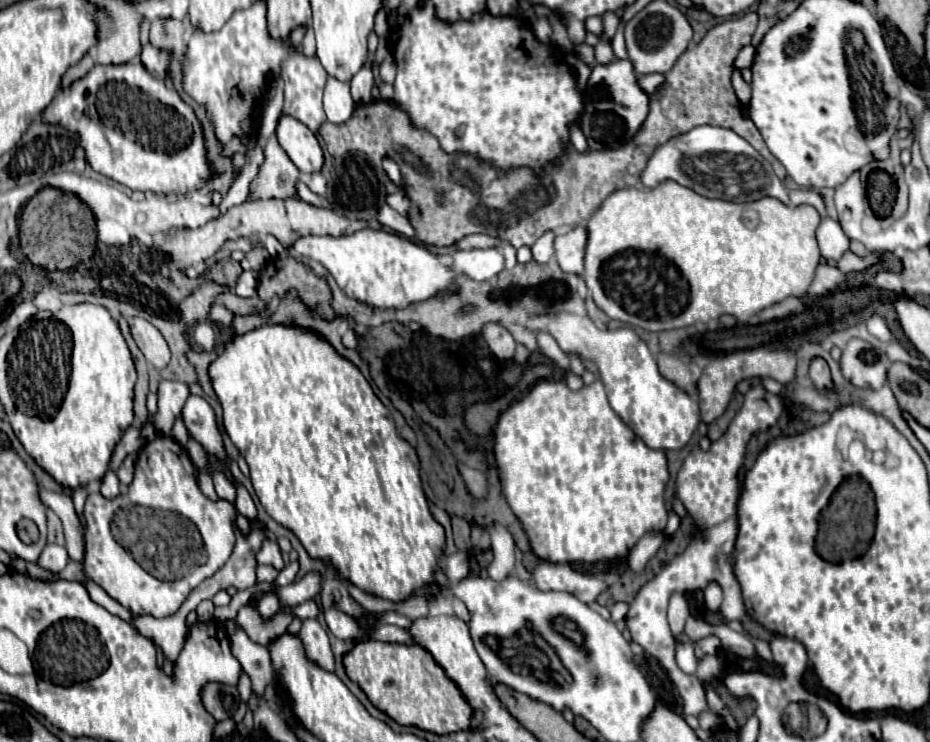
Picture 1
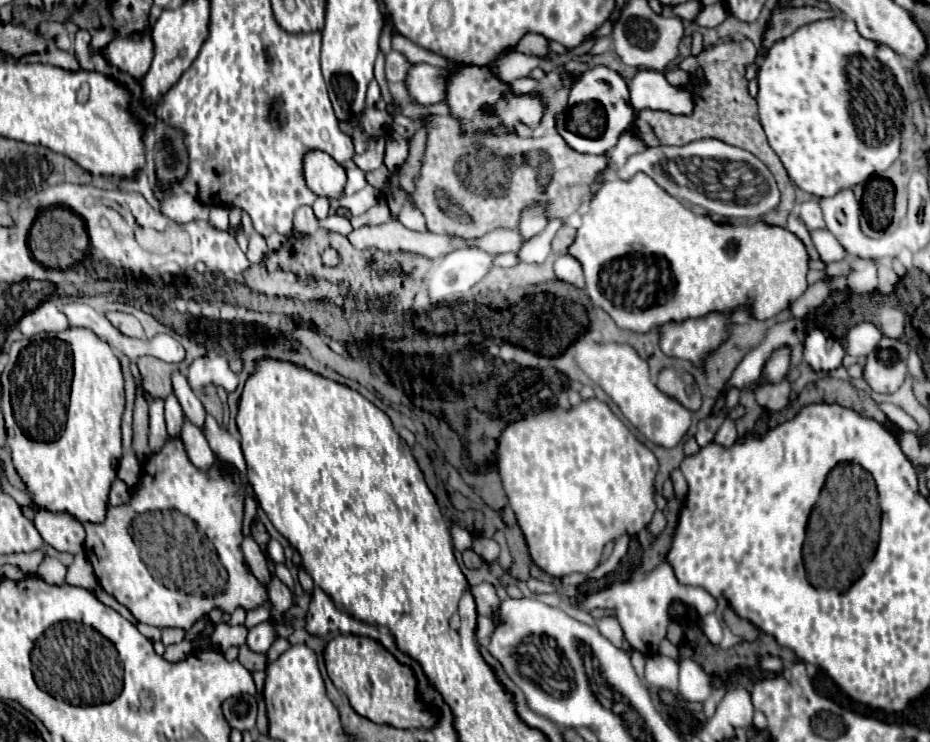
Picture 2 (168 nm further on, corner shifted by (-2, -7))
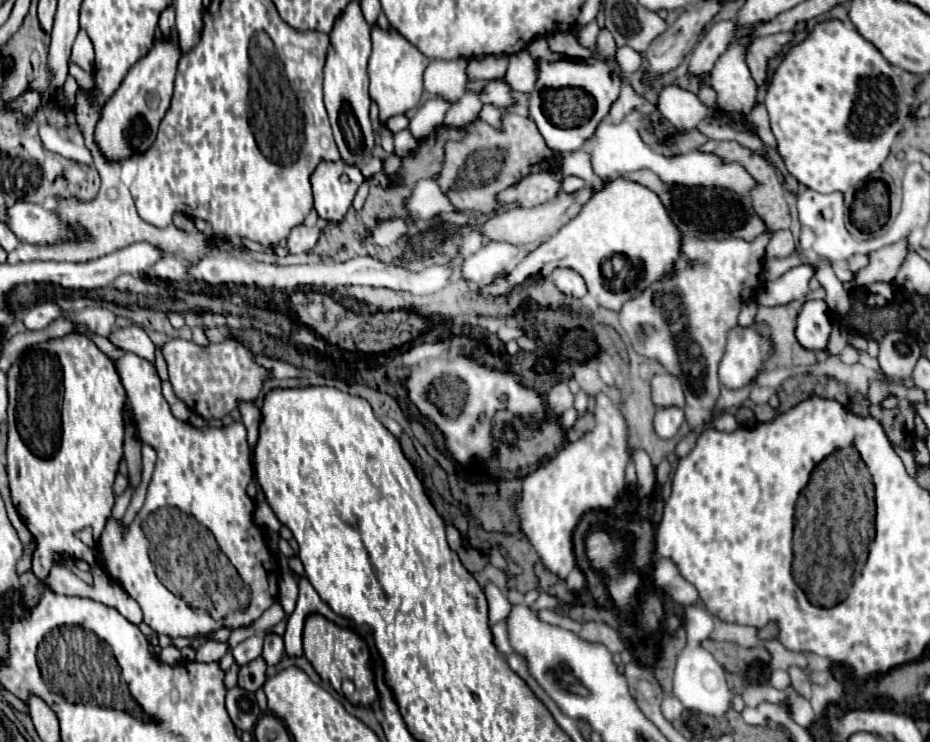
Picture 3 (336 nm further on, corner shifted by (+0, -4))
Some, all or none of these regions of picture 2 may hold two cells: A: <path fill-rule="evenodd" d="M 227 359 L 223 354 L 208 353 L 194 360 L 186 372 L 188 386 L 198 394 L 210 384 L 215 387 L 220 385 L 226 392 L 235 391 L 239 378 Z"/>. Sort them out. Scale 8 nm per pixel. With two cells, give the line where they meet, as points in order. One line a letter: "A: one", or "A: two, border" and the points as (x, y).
A: one

